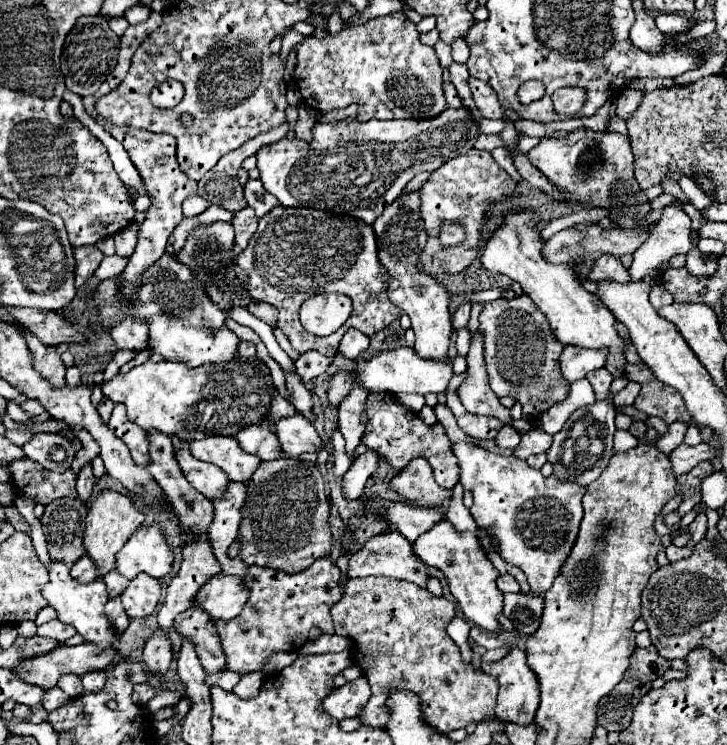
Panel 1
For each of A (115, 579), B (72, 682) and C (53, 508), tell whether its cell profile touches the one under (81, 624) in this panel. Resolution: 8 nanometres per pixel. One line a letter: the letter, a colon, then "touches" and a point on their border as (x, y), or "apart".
A: touches (106, 588)
B: apart
C: touches (63, 563)

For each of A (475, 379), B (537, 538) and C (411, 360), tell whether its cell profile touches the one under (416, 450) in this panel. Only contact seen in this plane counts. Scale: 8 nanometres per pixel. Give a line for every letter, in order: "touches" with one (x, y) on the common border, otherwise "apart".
A: apart
B: touches (456, 460)
C: touches (382, 392)

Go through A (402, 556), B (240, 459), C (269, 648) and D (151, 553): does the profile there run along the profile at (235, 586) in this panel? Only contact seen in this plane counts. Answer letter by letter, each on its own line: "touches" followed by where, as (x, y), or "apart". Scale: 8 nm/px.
A: apart
B: apart
C: touches (242, 607)
D: apart

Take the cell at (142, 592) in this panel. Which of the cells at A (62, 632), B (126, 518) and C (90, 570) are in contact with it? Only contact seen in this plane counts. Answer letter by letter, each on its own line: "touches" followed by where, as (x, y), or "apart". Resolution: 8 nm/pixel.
A: apart
B: apart
C: apart

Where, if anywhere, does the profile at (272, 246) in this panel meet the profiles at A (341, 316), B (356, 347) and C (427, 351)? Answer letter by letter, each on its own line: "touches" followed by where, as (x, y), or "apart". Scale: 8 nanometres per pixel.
A: touches (322, 293)
B: touches (354, 328)
C: touches (386, 271)

